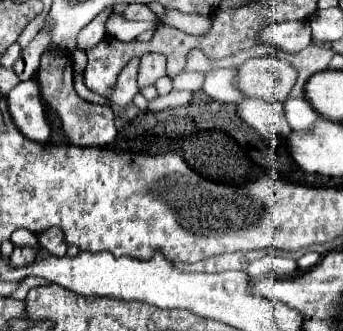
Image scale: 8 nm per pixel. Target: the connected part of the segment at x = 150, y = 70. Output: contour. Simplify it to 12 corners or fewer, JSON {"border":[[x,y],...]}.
{"border":[[160,53],[142,55],[138,83],[152,85],[166,75],[166,59]]}

